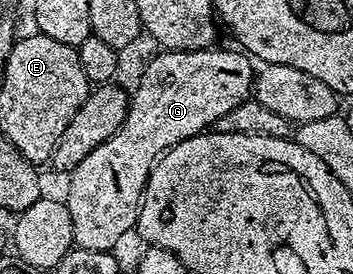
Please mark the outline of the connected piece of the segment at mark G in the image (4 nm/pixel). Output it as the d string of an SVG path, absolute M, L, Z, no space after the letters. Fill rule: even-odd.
M241 49L218 50L166 50L158 52L154 59L142 70L138 87L130 94L130 107L124 124L104 144L100 144L74 170L69 171L70 187L64 201L72 216L74 246L79 250L113 251L114 245L133 231L138 224L138 209L142 207L142 193L155 164L176 144L197 134L209 131L233 110L251 101L256 77L256 66Z

